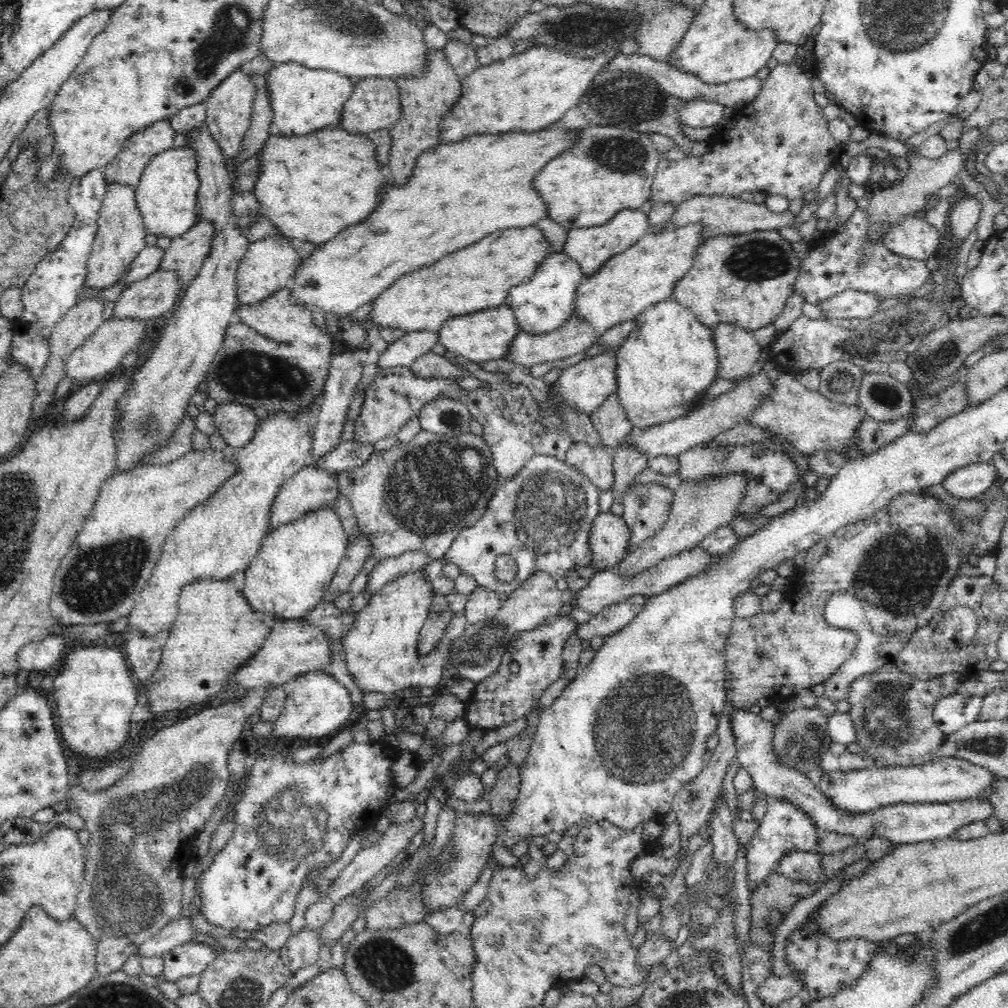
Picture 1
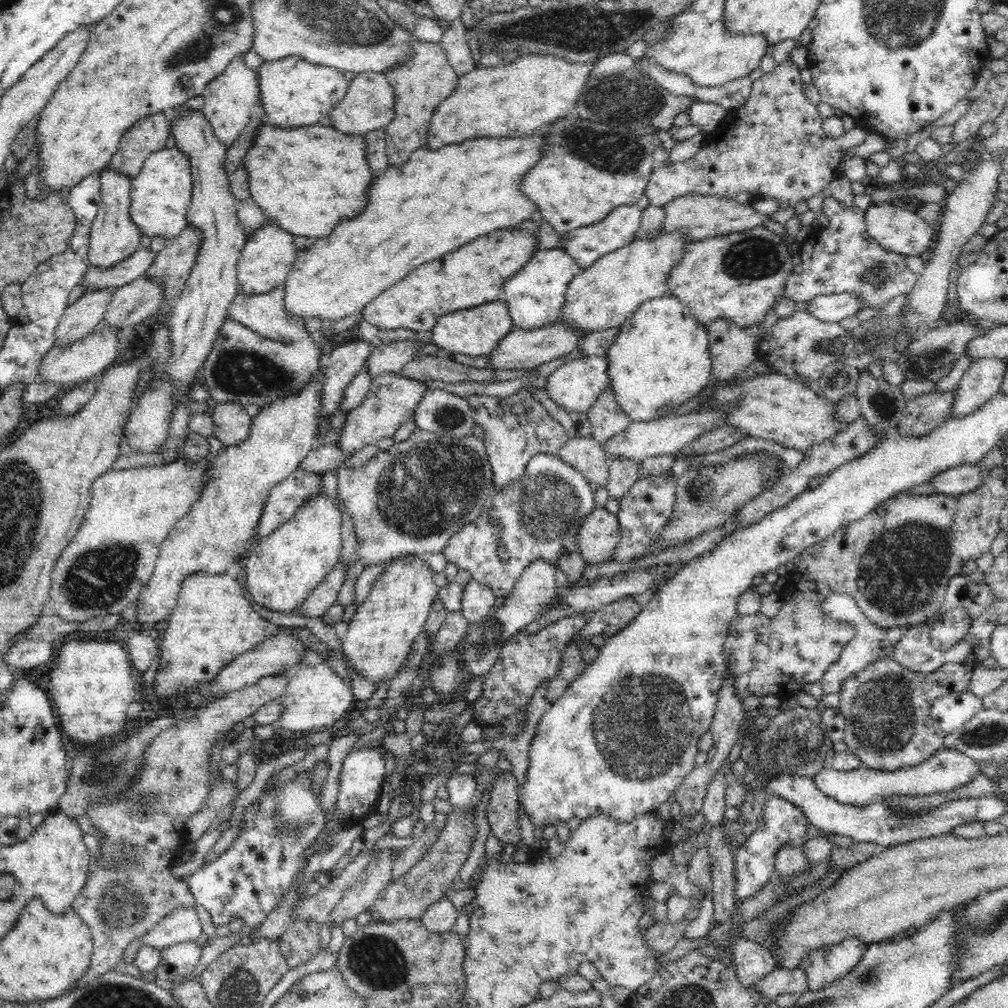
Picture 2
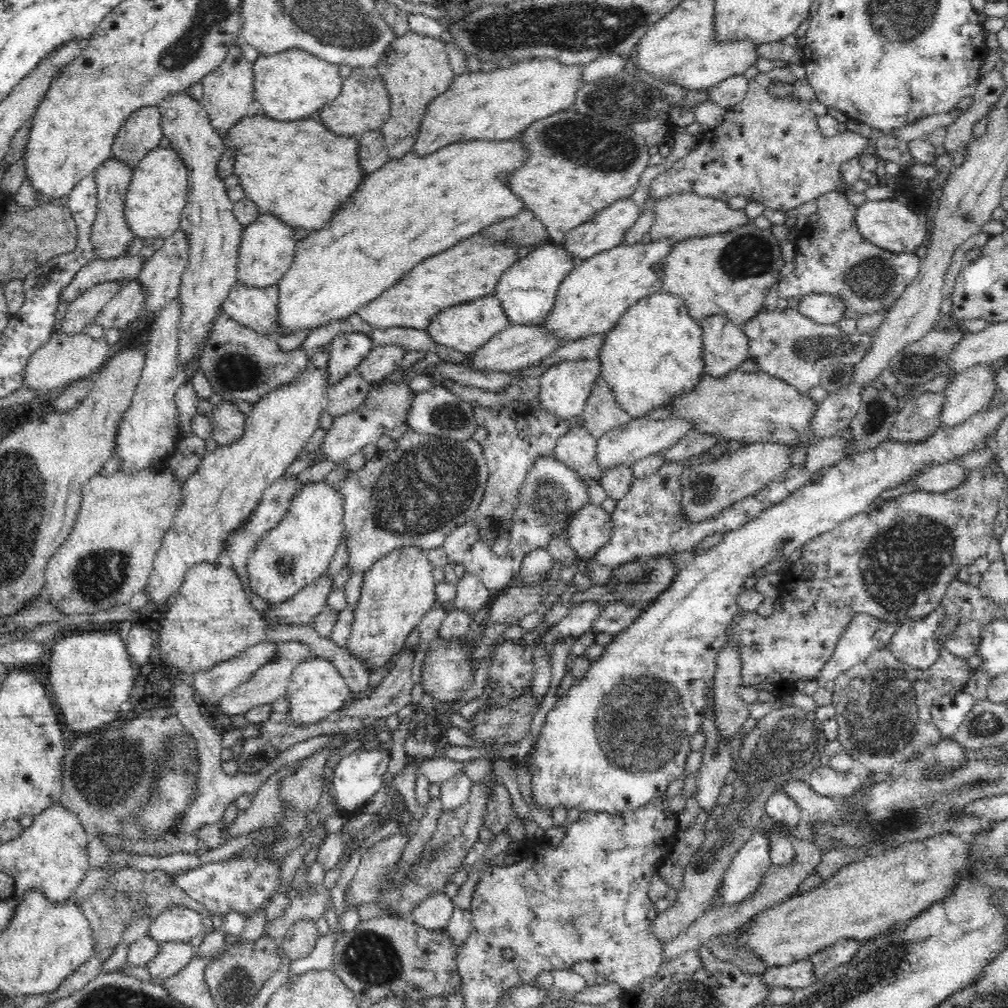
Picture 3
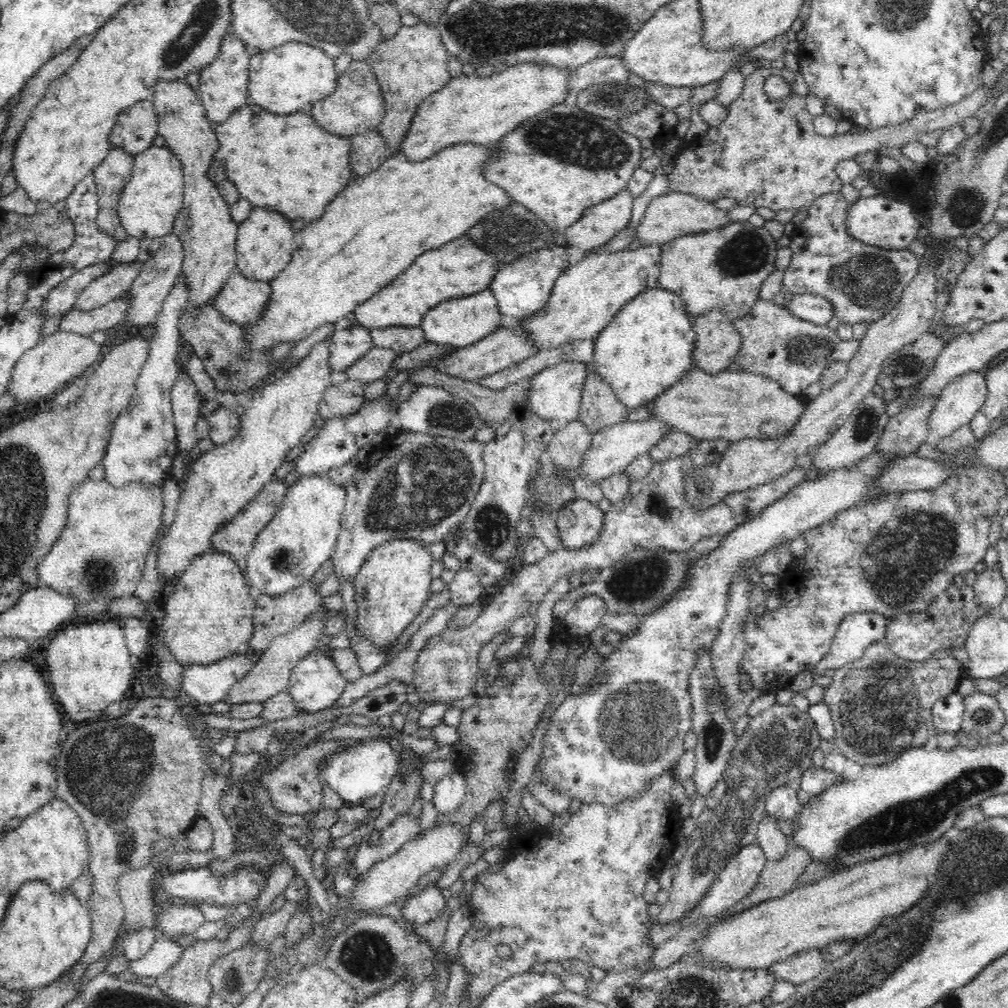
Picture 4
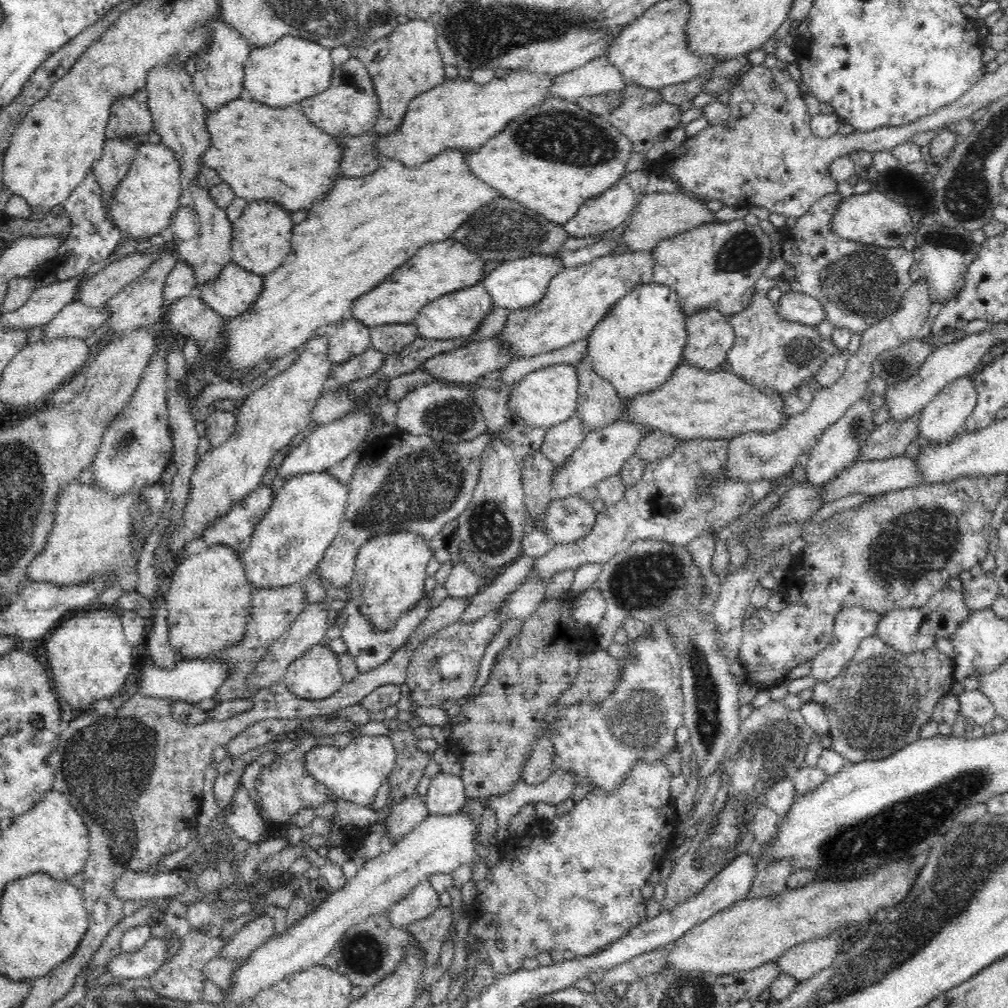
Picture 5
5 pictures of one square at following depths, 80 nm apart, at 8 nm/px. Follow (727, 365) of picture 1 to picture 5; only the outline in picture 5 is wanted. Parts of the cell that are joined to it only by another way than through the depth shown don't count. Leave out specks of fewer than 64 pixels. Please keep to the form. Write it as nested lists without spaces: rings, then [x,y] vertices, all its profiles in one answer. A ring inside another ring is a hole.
[[[708,309],[685,314],[685,323],[684,360],[699,369],[720,370],[735,339],[734,329],[726,315],[719,310]]]

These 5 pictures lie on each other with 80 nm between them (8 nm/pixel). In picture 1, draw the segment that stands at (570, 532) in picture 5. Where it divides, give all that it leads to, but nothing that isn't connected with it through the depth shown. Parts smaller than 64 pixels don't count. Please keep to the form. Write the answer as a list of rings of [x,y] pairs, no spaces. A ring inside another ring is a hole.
[[[600,512],[590,528],[590,553],[597,571],[614,570],[626,556],[632,531],[621,516]]]

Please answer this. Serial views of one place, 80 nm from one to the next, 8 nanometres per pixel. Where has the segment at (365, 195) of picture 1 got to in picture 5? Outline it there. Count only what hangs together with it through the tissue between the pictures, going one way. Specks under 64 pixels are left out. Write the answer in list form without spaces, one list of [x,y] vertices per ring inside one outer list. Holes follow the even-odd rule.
[[[237,98],[234,101],[227,102],[227,105],[222,105],[214,112],[205,112],[206,127],[208,127],[208,133],[210,134],[211,145],[208,146],[207,151],[201,158],[201,166],[204,168],[210,168],[215,170],[220,177],[221,182],[229,184],[229,187],[235,192],[235,195],[240,198],[245,198],[248,202],[266,199],[266,201],[274,201],[278,205],[286,208],[286,212],[296,212],[300,208],[310,208],[312,202],[320,200],[334,184],[332,178],[336,178],[340,175],[339,162],[341,159],[341,146],[339,145],[339,138],[334,138],[330,134],[324,133],[318,129],[309,118],[301,111],[300,107],[296,104],[287,107],[270,107],[264,103],[258,102],[254,99],[244,100]]]

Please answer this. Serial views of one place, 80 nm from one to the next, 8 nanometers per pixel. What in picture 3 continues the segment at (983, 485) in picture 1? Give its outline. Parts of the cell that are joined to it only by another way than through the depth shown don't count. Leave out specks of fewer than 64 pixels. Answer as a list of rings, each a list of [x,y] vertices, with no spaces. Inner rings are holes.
[[[956,462],[930,463],[914,475],[908,486],[916,486],[920,491],[942,493],[958,488],[966,480],[968,472],[970,470],[960,467]]]

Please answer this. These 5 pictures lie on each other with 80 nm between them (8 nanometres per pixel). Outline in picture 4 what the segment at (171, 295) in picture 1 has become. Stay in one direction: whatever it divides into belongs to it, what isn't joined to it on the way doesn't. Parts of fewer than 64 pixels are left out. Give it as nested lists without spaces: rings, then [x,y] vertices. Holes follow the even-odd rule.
[[[124,292],[116,300],[112,300],[96,310],[80,311],[80,309],[72,307],[64,313],[58,331],[73,332],[80,336],[90,337],[96,330],[103,331],[113,328],[125,320],[128,305],[129,298],[127,298],[127,292]]]

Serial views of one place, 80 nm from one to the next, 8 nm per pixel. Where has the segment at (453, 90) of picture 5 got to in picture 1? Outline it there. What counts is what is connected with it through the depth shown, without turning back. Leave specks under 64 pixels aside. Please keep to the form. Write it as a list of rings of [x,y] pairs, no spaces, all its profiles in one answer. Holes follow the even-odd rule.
[[[534,46],[521,54],[512,55],[501,62],[494,62],[489,66],[481,66],[469,74],[462,83],[460,98],[447,110],[440,122],[439,144],[450,141],[465,140],[471,135],[478,134],[505,134],[513,131],[532,133],[554,124],[580,102],[584,91],[588,90],[594,77],[604,70],[621,53],[620,48],[605,51],[595,58],[580,58],[556,51],[547,46]]]

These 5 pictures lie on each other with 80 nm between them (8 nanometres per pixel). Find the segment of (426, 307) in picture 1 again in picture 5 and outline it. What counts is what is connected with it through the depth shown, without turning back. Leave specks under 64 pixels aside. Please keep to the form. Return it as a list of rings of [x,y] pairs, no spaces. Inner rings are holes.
[[[452,238],[422,246],[422,250],[418,249],[412,256],[412,260],[384,278],[369,293],[356,298],[351,306],[350,316],[369,328],[383,324],[412,323],[419,310],[429,302],[484,280],[482,275],[486,269],[485,262],[486,260],[468,250],[467,246],[454,242]]]

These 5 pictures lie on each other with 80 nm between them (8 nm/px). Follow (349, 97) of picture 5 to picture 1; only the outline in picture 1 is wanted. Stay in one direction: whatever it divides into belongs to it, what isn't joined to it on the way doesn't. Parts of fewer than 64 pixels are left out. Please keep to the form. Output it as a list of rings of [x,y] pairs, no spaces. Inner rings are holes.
[[[364,77],[353,84],[350,98],[343,104],[340,128],[354,135],[367,135],[376,130],[390,129],[401,117],[401,98],[396,80],[382,77]]]

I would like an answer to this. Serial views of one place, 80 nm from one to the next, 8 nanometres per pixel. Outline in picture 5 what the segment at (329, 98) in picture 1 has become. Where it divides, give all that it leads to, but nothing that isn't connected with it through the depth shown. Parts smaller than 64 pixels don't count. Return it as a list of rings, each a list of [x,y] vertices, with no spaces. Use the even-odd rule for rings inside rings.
[[[284,36],[274,44],[252,48],[246,62],[243,88],[270,107],[298,105],[303,98],[323,93],[330,86],[334,64],[331,50],[304,38]]]

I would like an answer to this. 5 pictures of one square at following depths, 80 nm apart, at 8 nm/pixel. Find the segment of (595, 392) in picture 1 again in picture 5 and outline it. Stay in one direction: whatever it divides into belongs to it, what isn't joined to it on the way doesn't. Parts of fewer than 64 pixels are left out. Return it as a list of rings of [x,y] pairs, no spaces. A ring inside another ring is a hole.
[[[575,365],[547,366],[506,387],[509,390],[507,403],[511,414],[515,414],[530,426],[550,427],[575,415],[578,402],[578,375]]]

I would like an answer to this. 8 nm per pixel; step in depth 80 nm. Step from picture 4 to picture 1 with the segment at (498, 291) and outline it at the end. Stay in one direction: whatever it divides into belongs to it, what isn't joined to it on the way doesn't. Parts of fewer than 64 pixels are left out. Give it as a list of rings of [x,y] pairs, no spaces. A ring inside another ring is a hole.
[[[563,250],[550,254],[541,263],[528,282],[512,286],[505,302],[513,310],[520,330],[532,335],[552,332],[574,316],[576,287],[585,277],[577,262]]]

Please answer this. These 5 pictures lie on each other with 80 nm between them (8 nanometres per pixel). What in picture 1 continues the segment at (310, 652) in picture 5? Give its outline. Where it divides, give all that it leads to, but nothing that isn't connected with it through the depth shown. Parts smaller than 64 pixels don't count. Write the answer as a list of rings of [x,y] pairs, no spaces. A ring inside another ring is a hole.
[[[326,671],[304,673],[286,684],[286,700],[283,711],[273,722],[273,736],[322,738],[345,726],[354,717],[354,703],[350,692]]]

